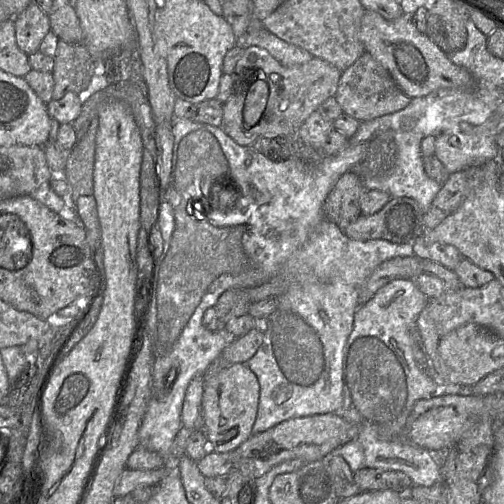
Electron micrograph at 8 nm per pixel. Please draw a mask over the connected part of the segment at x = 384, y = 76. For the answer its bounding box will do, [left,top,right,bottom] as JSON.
[334,52,411,122]

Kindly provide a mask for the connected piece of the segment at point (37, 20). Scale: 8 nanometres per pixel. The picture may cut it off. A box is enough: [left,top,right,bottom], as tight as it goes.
[14,1,51,56]

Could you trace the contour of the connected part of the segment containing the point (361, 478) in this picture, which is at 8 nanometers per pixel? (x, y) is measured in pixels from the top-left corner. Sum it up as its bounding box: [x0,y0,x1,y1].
[354,466,413,493]

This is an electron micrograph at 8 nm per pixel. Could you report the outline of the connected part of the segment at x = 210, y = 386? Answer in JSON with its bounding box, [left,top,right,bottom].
[202,363,260,453]

